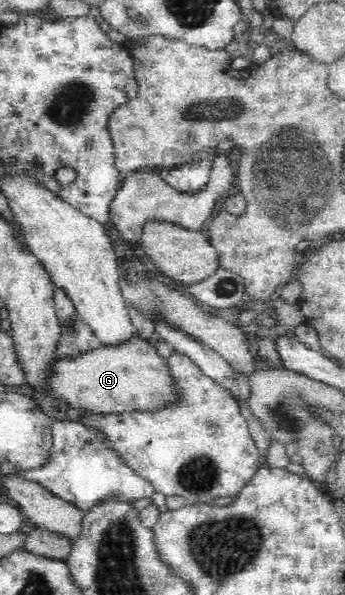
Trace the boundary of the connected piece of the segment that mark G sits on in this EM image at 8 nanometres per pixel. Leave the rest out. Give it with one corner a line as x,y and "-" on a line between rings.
141,337
132,338
121,346
101,346
77,357
56,363
49,382
49,393
73,408
94,413
157,412
181,402
172,368
155,347

